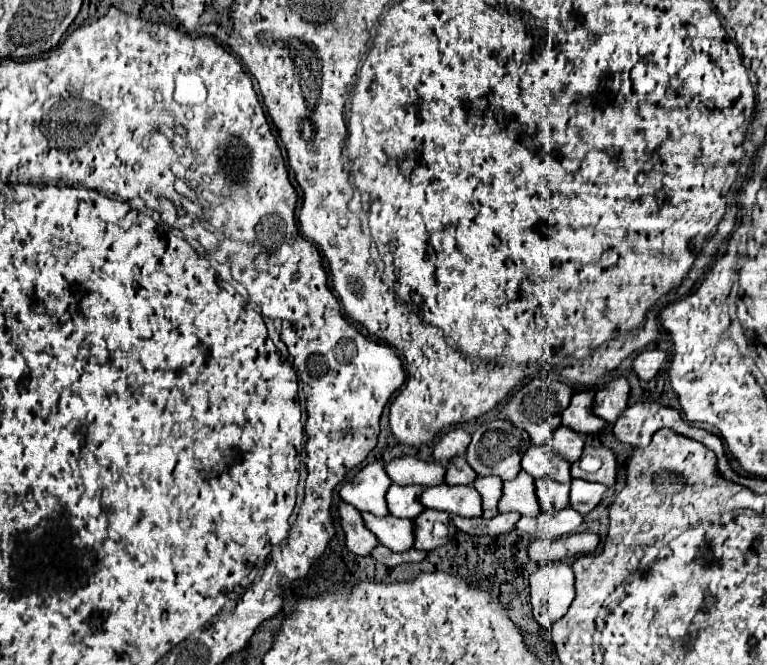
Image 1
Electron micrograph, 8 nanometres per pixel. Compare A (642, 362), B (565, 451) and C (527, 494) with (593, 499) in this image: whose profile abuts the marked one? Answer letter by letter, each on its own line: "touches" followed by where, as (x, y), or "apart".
A: apart
B: apart
C: apart

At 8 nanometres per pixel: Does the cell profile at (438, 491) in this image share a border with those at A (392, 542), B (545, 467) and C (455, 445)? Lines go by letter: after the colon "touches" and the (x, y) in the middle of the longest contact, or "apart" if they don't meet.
A: apart
B: apart
C: apart

